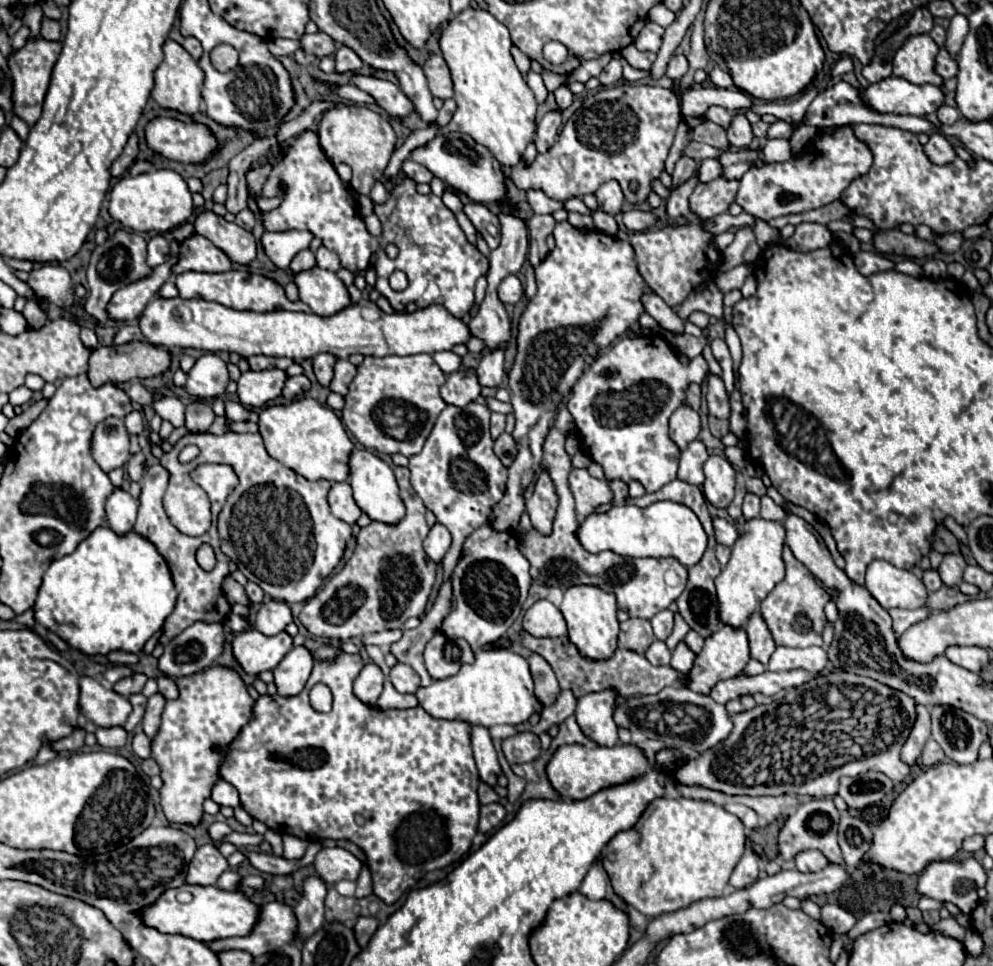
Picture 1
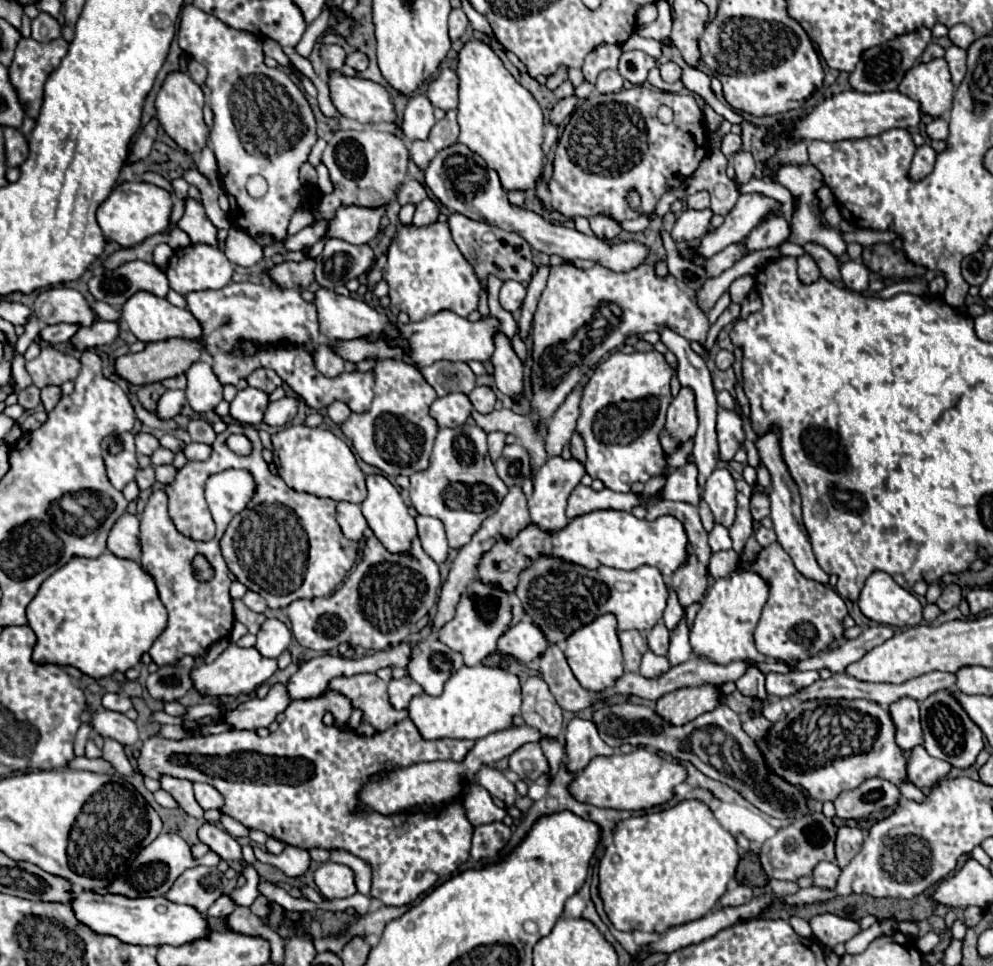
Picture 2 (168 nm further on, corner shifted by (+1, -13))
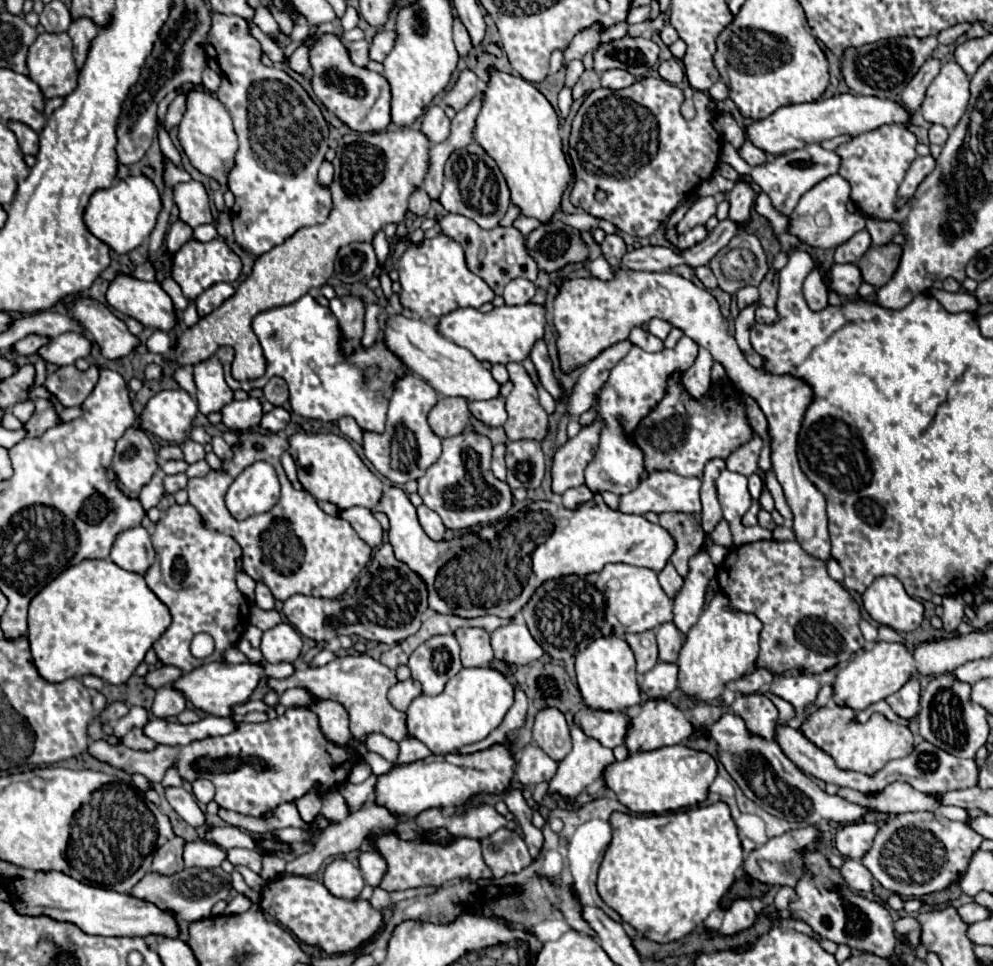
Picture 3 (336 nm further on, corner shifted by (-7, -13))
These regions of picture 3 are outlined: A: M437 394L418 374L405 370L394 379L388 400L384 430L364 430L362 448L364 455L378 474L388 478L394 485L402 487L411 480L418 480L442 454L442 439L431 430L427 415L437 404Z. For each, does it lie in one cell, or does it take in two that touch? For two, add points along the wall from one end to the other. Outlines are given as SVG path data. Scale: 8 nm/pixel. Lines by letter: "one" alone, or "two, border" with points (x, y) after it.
A: one

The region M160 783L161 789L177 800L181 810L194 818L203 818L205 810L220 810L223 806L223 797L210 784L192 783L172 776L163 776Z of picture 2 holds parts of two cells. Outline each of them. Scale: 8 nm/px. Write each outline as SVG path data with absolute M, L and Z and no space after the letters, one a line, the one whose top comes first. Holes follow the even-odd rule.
M163 776L160 779L160 783L161 789L169 792L177 800L181 810L194 818L203 818L204 810L195 800L191 781L184 781L184 779L173 778L172 776Z
M204 782L193 783L193 791L195 800L203 810L217 809L223 806L223 797L213 786Z

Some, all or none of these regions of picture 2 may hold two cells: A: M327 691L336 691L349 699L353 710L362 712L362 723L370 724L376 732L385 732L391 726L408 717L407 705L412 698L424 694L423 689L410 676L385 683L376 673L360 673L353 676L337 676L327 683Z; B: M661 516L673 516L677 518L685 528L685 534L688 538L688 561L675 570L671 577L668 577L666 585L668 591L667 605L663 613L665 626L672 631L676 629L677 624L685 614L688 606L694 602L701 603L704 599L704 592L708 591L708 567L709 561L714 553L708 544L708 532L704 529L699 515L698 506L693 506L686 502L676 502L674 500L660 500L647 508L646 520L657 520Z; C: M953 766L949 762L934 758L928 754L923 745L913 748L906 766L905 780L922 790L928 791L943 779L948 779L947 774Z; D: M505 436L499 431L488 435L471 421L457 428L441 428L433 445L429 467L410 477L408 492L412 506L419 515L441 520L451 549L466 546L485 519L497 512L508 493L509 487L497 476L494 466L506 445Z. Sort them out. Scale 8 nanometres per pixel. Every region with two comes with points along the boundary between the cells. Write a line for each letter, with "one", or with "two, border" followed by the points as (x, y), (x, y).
A: two, border (388, 683), (388, 701), (396, 709), (406, 709)
B: two, border (668, 582), (674, 589), (684, 610)
C: one
D: two, border (488, 435), (487, 452), (488, 457), (493, 462)

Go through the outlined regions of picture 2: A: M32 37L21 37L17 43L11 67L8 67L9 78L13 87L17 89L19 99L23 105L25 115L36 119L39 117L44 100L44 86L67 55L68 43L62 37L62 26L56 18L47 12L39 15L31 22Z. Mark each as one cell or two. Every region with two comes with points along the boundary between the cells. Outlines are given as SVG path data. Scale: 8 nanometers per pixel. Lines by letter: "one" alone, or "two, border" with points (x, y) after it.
A: two, border (32, 37), (38, 41), (49, 41), (55, 37), (61, 37)

